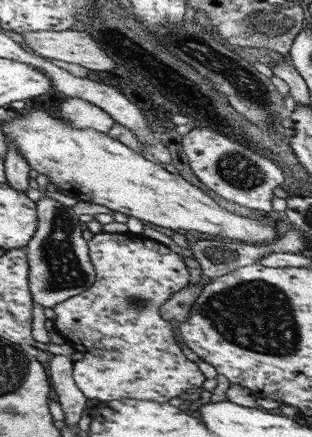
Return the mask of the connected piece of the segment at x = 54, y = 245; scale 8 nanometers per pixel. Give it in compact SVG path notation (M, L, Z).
M43 197L37 202L39 227L28 245L28 265L30 268L30 291L34 301L43 308L53 308L57 303L66 301L83 291L95 282L87 241L82 238L85 225L78 216L60 201Z

